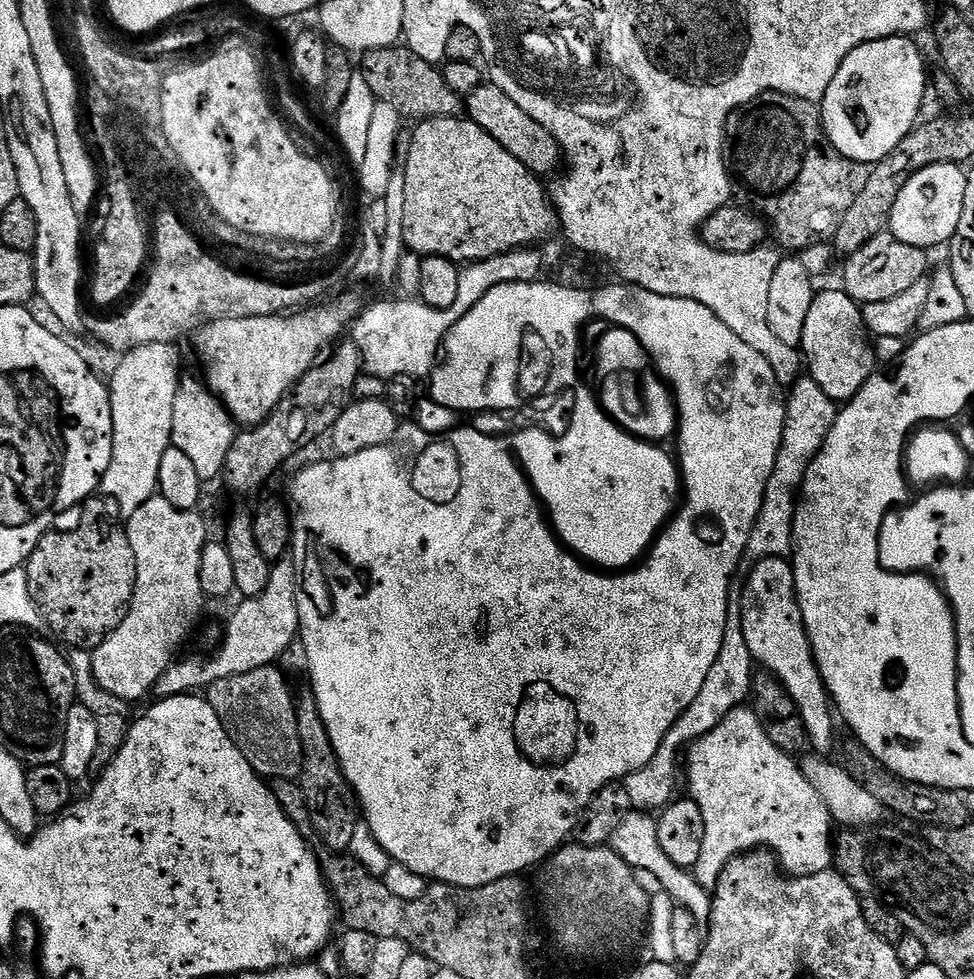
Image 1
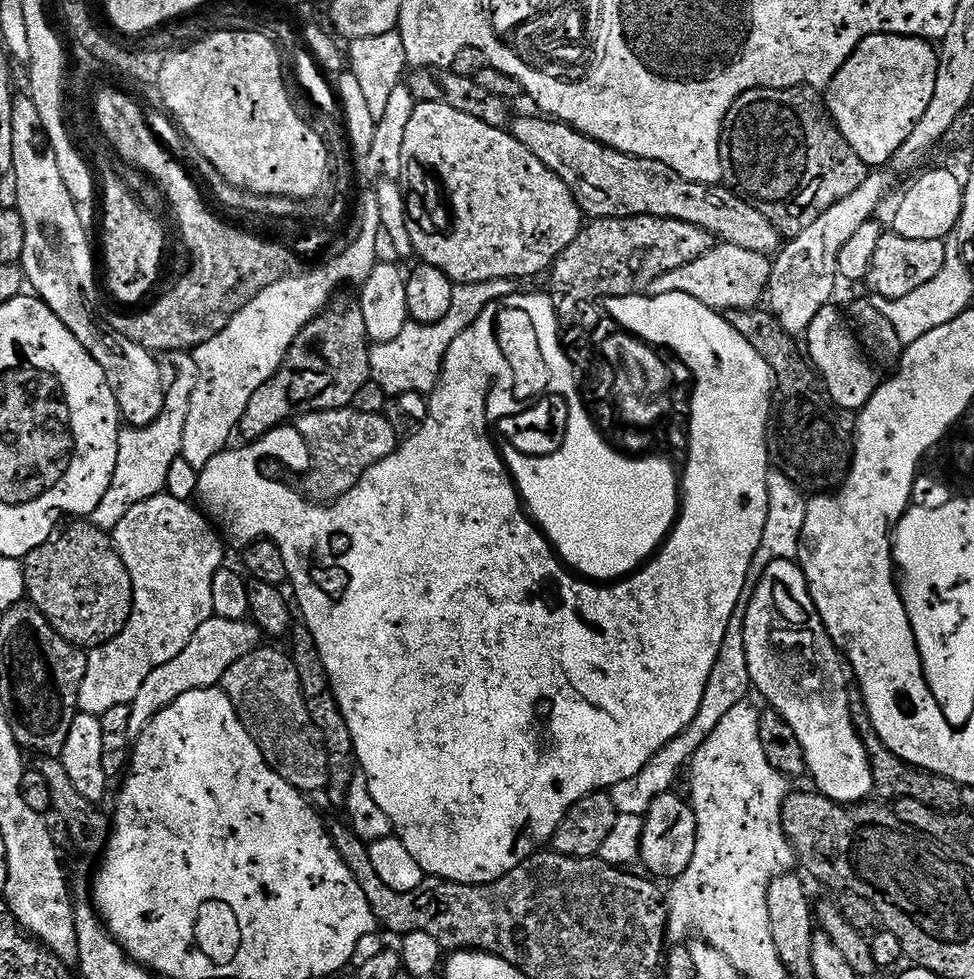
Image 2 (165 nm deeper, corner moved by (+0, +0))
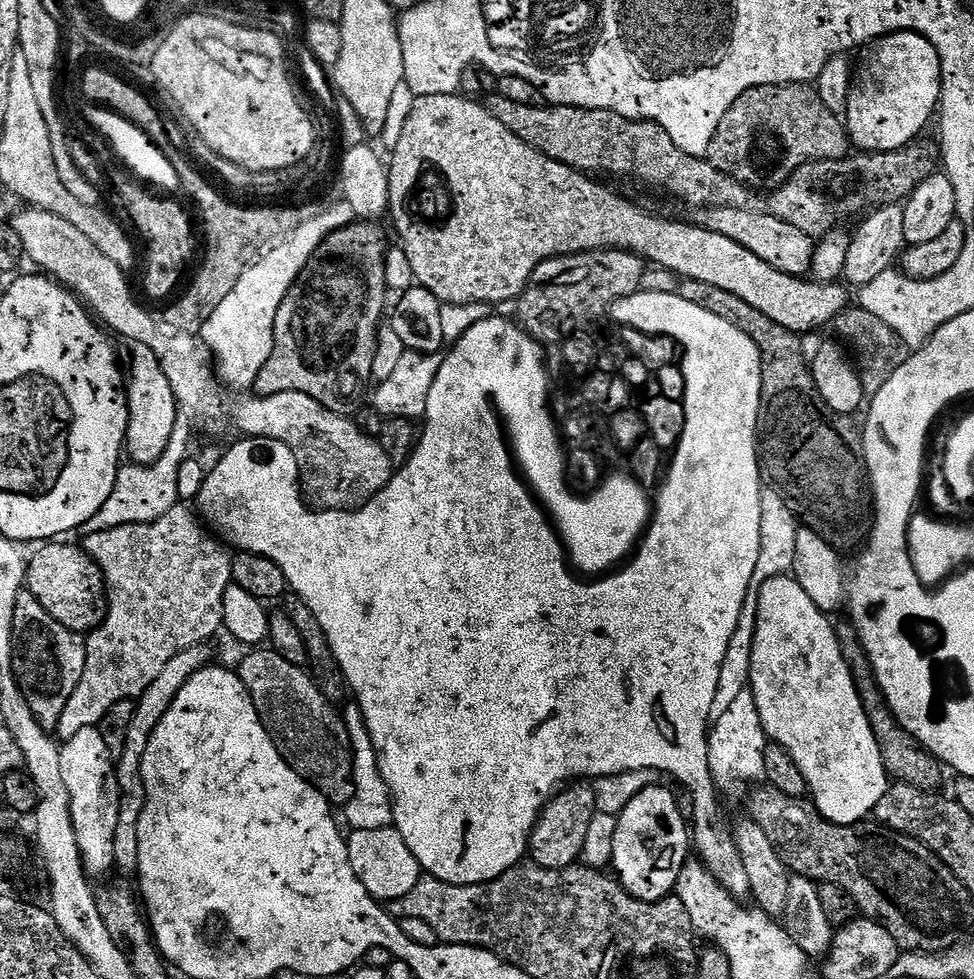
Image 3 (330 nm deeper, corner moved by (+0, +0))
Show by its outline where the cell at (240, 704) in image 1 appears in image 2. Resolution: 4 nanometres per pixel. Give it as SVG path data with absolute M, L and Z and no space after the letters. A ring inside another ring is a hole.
M267 646L254 649L226 670L219 687L224 689L242 726L258 742L258 750L262 750L266 762L279 776L305 794L323 793L327 789L328 751L318 726L310 718L310 710L306 710L302 682L298 682L298 670L287 651L275 652Z

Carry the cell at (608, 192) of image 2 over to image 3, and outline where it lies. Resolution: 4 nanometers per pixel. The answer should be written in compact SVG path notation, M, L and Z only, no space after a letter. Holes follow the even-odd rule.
M714 208L703 213L703 227L722 234L722 238L731 238L738 246L746 246L750 254L762 258L766 266L774 266L774 270L782 270L782 274L790 274L801 278L812 271L812 259L816 253L817 241L813 237L802 234L798 226L790 226L790 222L782 222L782 218L774 218L771 211L752 212L746 208Z

